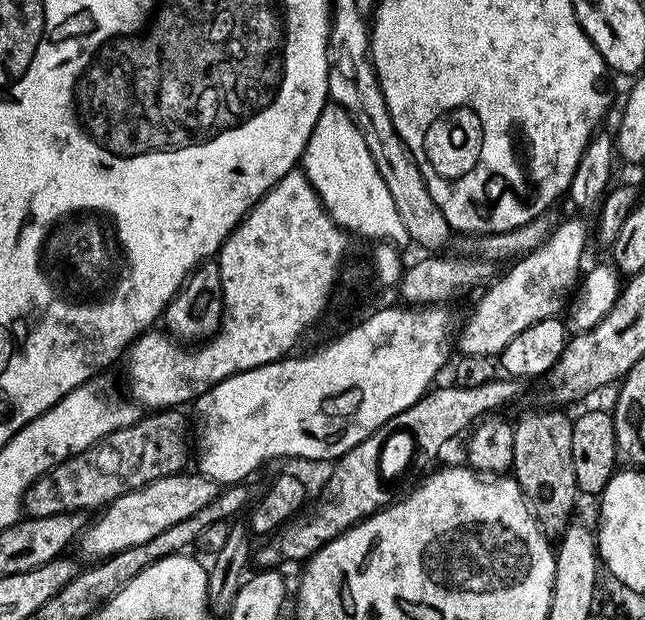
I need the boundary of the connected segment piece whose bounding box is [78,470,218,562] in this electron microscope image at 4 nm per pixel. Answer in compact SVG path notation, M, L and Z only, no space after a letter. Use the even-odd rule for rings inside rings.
M185 470L174 476L158 478L147 484L145 488L138 489L137 492L122 494L97 515L101 516L93 524L91 521L80 533L78 537L80 552L84 556L89 556L87 558L89 561L95 562L103 560L106 556L118 554L130 546L142 546L146 542L150 542L150 538L154 538L154 534L162 534L162 530L170 530L170 526L178 526L178 522L182 522L182 518L190 518L190 514L198 514L198 510L202 510L202 506L206 506L213 500L217 491L218 485L207 476L200 475L196 470L192 470L192 472Z

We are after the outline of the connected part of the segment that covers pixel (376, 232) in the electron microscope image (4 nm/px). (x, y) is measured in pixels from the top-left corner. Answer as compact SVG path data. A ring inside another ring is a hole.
M339 104L324 105L308 145L304 147L302 170L338 227L375 242L393 246L409 243L406 225L394 207L394 198L390 198L390 190L386 190L386 182L382 182L374 158L370 158L370 150L366 150L366 138L362 138L350 114Z

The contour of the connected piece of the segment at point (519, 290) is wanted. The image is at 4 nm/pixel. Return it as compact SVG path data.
M572 214L569 220L562 221L557 228L555 225L543 244L519 257L511 265L513 268L500 281L497 279L487 289L489 292L473 306L464 329L461 332L459 329L458 332L458 344L460 340L461 348L459 351L466 356L482 354L493 358L499 357L505 346L518 334L522 334L522 330L526 330L534 322L559 317L565 311L581 279L580 263L584 260L584 243L587 240L589 243L590 224L579 215Z

